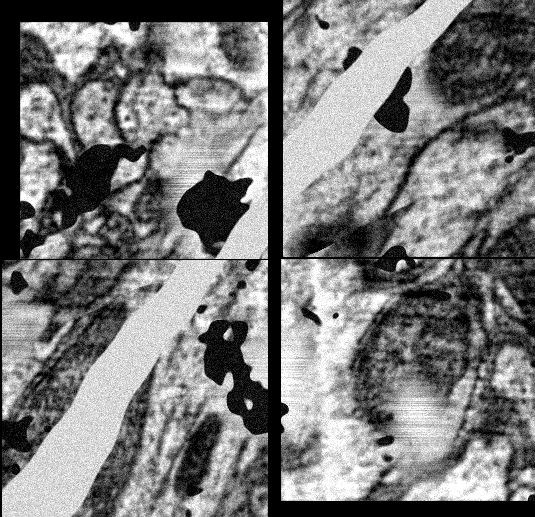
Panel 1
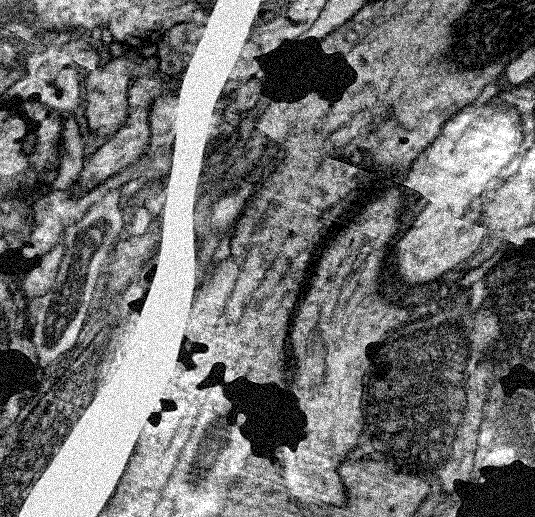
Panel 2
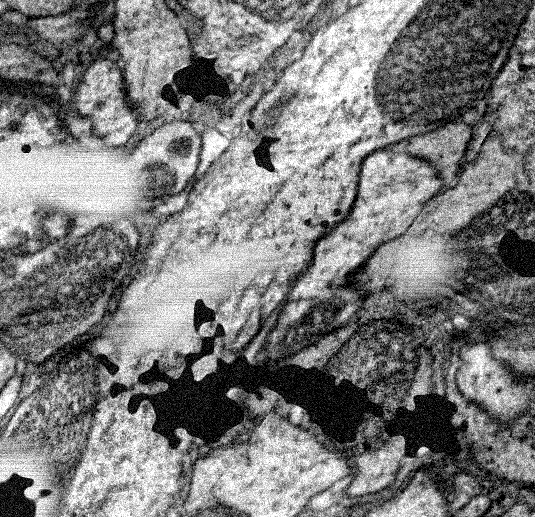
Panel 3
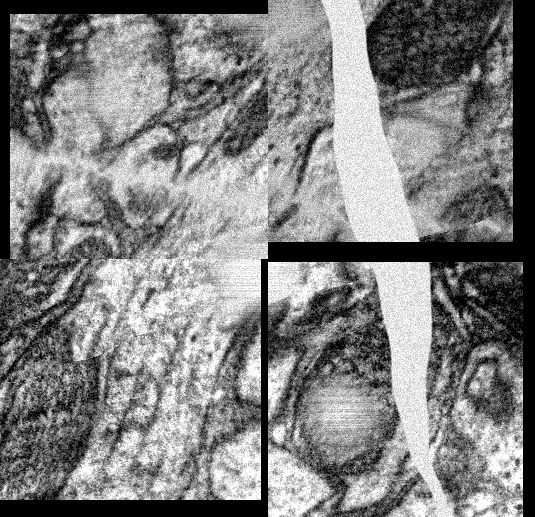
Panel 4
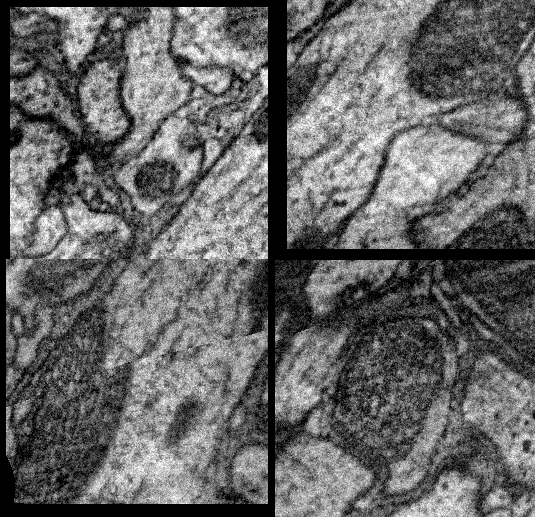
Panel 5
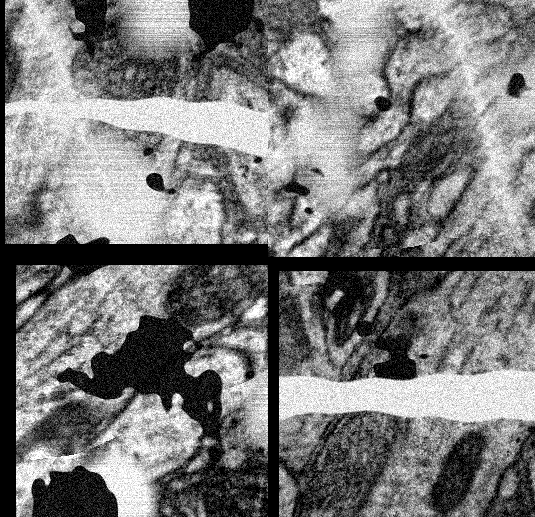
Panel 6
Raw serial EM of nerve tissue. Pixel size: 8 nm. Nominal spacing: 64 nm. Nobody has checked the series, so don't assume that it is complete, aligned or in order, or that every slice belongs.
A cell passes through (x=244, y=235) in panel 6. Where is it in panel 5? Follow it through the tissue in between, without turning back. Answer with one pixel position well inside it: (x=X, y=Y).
(x=499, y=497)

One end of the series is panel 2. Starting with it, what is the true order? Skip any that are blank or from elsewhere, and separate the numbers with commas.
2, 6, 1, 5, 4, 3

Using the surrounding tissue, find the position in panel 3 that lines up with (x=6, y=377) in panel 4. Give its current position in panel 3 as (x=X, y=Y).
(x=32, y=396)

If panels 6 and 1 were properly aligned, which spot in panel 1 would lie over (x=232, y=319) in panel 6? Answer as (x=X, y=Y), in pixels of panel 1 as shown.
(x=505, y=87)

